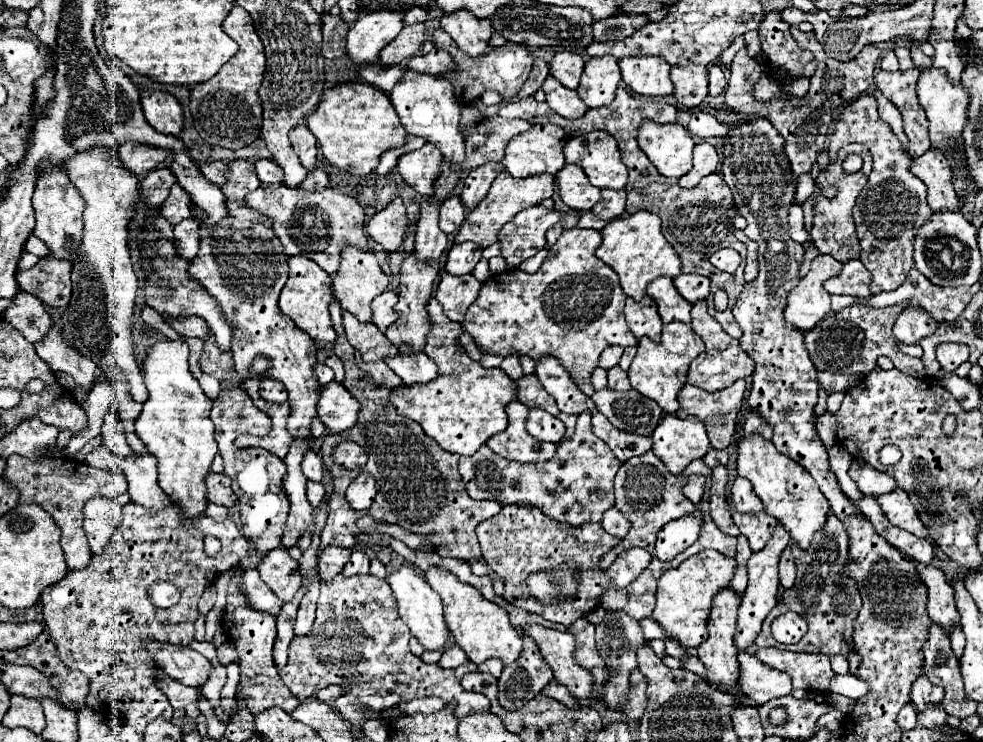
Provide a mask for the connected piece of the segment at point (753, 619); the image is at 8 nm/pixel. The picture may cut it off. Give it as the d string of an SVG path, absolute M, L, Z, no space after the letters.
M778 523L774 533L772 533L772 537L770 537L770 541L766 543L766 547L762 551L752 553L752 557L748 559L748 589L744 591L742 605L738 609L738 627L736 627L736 647L742 649L742 651L748 649L748 645L752 645L752 641L760 633L762 621L766 619L770 609L776 605L776 595L778 595L778 559L780 559L782 551L788 547L788 543L790 543L790 535Z

